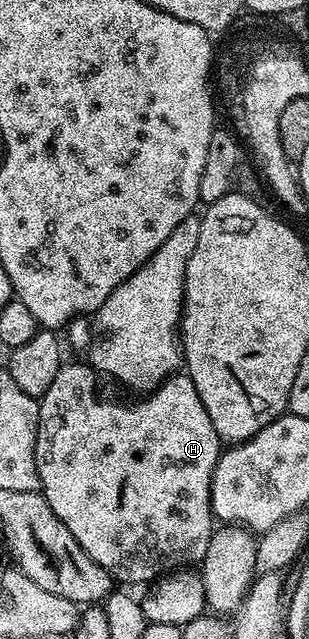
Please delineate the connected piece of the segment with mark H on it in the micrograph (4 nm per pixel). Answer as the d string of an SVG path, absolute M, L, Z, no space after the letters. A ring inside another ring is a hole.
M72 362L69 366L68 363L61 365L58 376L54 376L50 388L46 388L44 395L38 399L40 411L38 412L38 436L36 437L36 463L40 477L40 490L44 499L50 504L50 508L54 508L54 516L58 516L62 524L66 524L70 536L78 540L82 552L86 552L86 556L90 556L94 564L98 564L107 574L112 575L117 583L151 584L157 578L172 573L173 570L192 568L203 563L206 548L210 548L210 536L214 529L210 484L214 476L214 468L222 453L222 443L218 432L214 432L214 424L210 424L210 415L206 412L206 408L202 408L198 388L194 388L187 372L177 372L147 396L141 397L144 398L141 402L136 402L133 406L123 406L120 402L107 402L106 399L96 395L97 371L93 370L91 365L81 362Z

